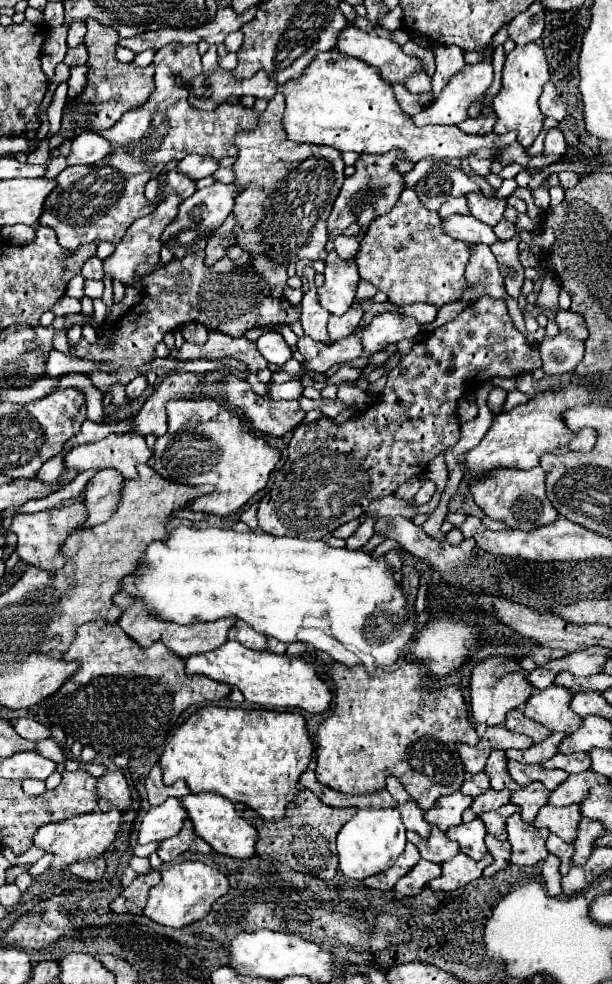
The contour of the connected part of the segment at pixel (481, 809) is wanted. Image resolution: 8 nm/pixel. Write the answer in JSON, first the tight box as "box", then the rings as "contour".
{"box":[464,789,512,823],"contour":[[[488,789],[486,793],[478,795],[478,797],[472,801],[472,805],[464,811],[464,821],[468,823],[470,819],[474,819],[474,817],[478,817],[478,815],[482,815],[482,813],[486,813],[486,811],[492,811],[492,809],[498,809],[498,807],[510,803],[510,795],[512,795],[510,789],[502,789],[502,791]]]}

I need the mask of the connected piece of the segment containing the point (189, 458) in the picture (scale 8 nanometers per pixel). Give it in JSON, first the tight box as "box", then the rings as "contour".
{"box":[154,397,280,517],"contour":[[[174,397],[168,403],[168,431],[154,445],[154,471],[176,483],[214,485],[216,491],[198,497],[190,503],[190,509],[220,517],[238,511],[254,493],[264,489],[278,461],[280,451],[276,447],[250,431],[236,413],[212,399]]]}

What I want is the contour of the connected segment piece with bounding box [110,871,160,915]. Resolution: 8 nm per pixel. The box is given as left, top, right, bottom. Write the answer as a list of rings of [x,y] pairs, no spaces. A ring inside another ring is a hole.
[[[150,871],[146,875],[138,875],[130,887],[126,887],[122,891],[122,895],[110,905],[110,909],[114,913],[134,913],[134,915],[142,915],[142,909],[146,905],[148,899],[148,891],[160,883],[160,873],[158,871]]]

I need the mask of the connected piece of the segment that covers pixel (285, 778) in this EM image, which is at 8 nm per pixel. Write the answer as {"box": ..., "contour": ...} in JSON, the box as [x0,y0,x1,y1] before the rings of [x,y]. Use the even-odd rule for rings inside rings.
{"box":[160,705,312,819],"contour":[[[204,705],[196,713],[192,713],[170,739],[160,757],[160,769],[164,785],[172,785],[174,781],[184,779],[192,793],[212,791],[234,803],[248,805],[262,819],[282,819],[286,813],[286,805],[294,801],[298,793],[296,783],[306,771],[312,757],[312,739],[306,731],[306,721],[300,713],[268,709],[224,709]]]}

